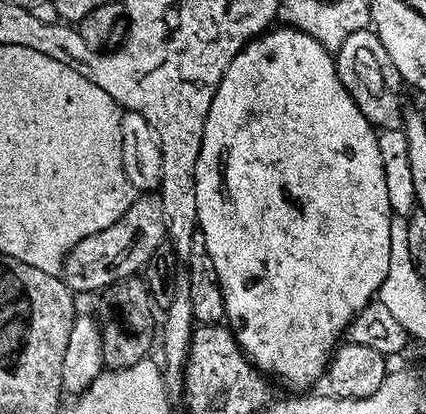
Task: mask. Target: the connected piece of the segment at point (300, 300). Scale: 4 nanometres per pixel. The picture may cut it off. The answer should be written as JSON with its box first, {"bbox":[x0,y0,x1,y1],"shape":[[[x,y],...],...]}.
{"bbox":[195,27,391,395],"shape":[[[288,27],[270,28],[241,48],[241,53],[235,55],[227,67],[211,99],[211,111],[207,111],[203,143],[195,163],[195,207],[198,230],[207,243],[207,255],[211,255],[211,263],[215,263],[215,275],[219,275],[225,321],[249,362],[262,374],[270,378],[278,377],[283,388],[293,389],[289,391],[297,395],[312,390],[309,388],[320,377],[322,380],[326,376],[329,359],[349,324],[364,305],[380,294],[383,279],[387,279],[387,267],[391,263],[391,210],[377,134],[378,130],[373,128],[363,111],[355,107],[355,99],[347,95],[343,83],[337,77],[334,54],[303,30]]]}

